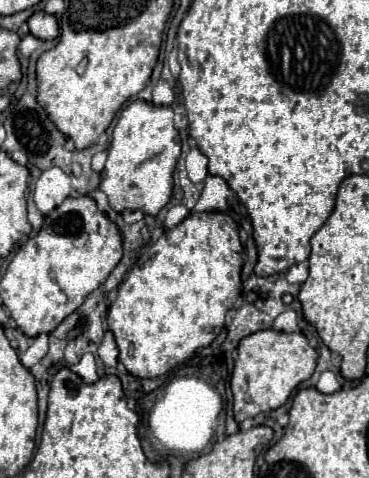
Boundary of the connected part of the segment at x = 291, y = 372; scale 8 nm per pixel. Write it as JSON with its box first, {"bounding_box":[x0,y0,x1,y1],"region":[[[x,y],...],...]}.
{"bounding_box":[231,329,317,423],"region":[[[267,329],[241,339],[231,375],[235,421],[241,423],[245,417],[269,413],[285,405],[293,389],[313,375],[315,361],[317,361],[317,351],[309,345],[303,333],[279,333]]]}

